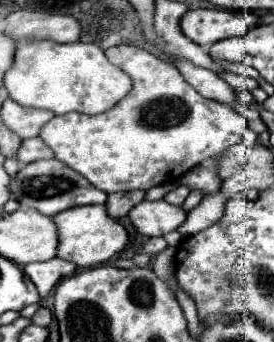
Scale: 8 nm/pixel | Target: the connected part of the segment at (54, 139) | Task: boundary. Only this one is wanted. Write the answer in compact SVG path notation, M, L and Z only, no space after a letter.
M125 44L109 48L105 56L111 64L119 66L125 74L129 74L133 82L131 92L105 114L89 116L71 112L55 116L41 130L41 138L55 152L55 158L83 174L99 190L107 194L119 190L149 190L167 180L179 180L193 166L235 146L245 134L247 120L241 114L237 114L233 108L225 104L203 98L195 88L191 88L191 84L181 76L181 72L171 62L153 56L143 48Z

